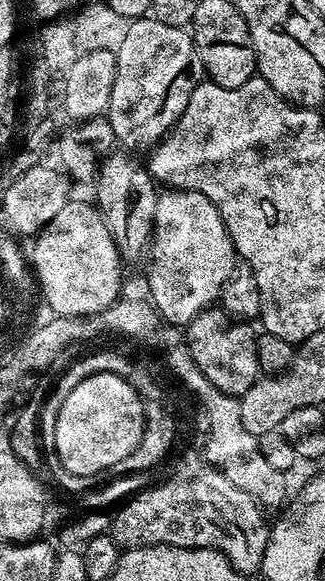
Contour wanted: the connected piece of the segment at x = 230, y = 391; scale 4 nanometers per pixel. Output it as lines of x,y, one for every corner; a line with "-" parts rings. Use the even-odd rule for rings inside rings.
221,306
207,307
184,328
186,344
204,377
225,395
241,397
260,377
256,345
258,335
251,324
226,314

